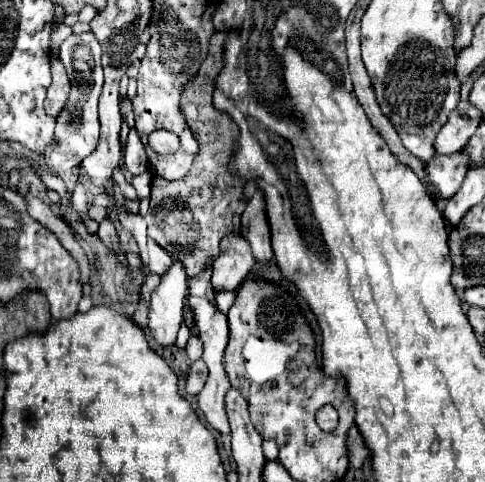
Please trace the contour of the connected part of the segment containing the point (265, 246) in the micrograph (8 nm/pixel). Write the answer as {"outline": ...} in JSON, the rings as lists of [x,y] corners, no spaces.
{"outline":[[[255,192],[255,196],[249,200],[241,216],[241,234],[251,244],[255,262],[261,262],[261,264],[273,262],[271,234],[267,228],[267,218],[263,216],[263,196],[259,196],[259,192]]]}

